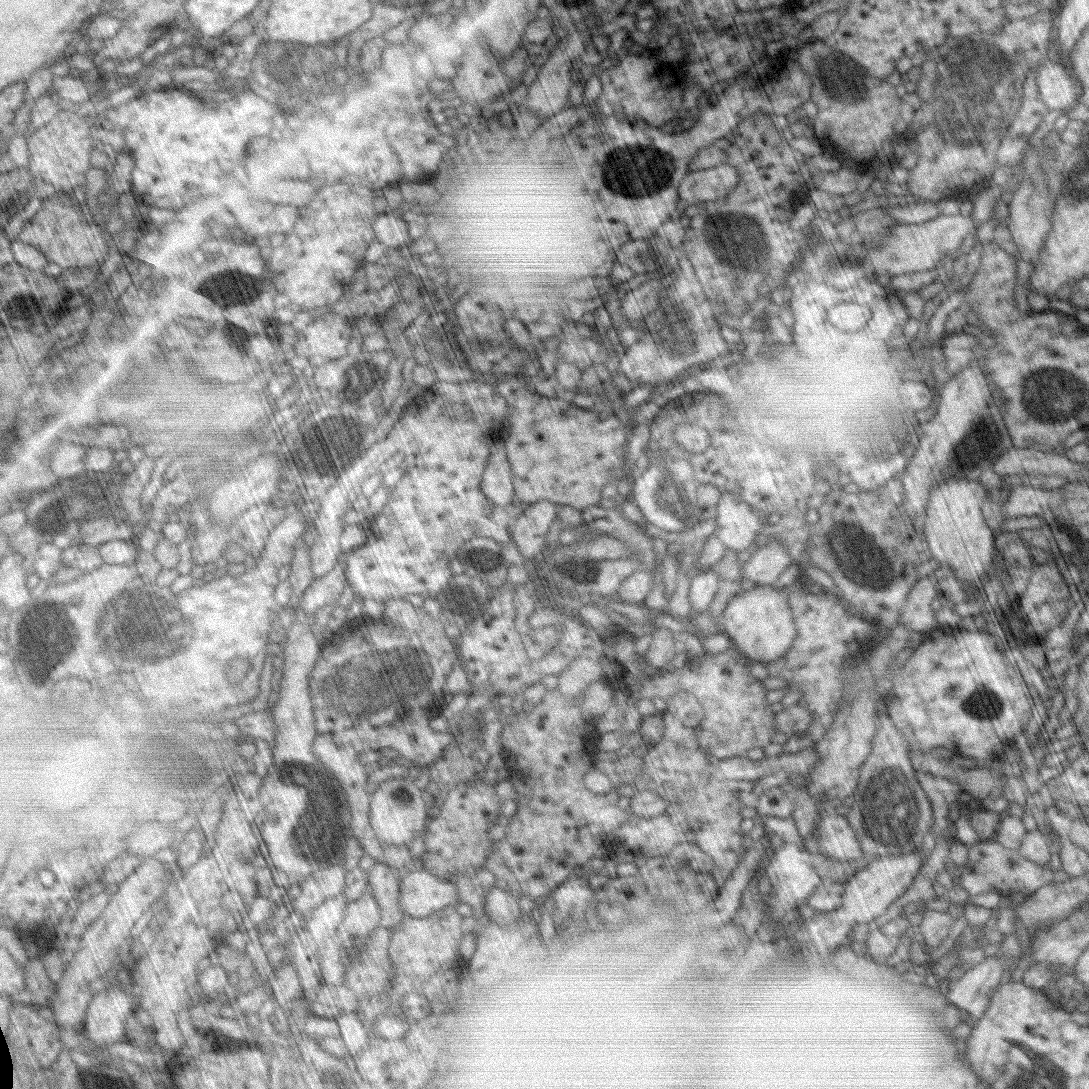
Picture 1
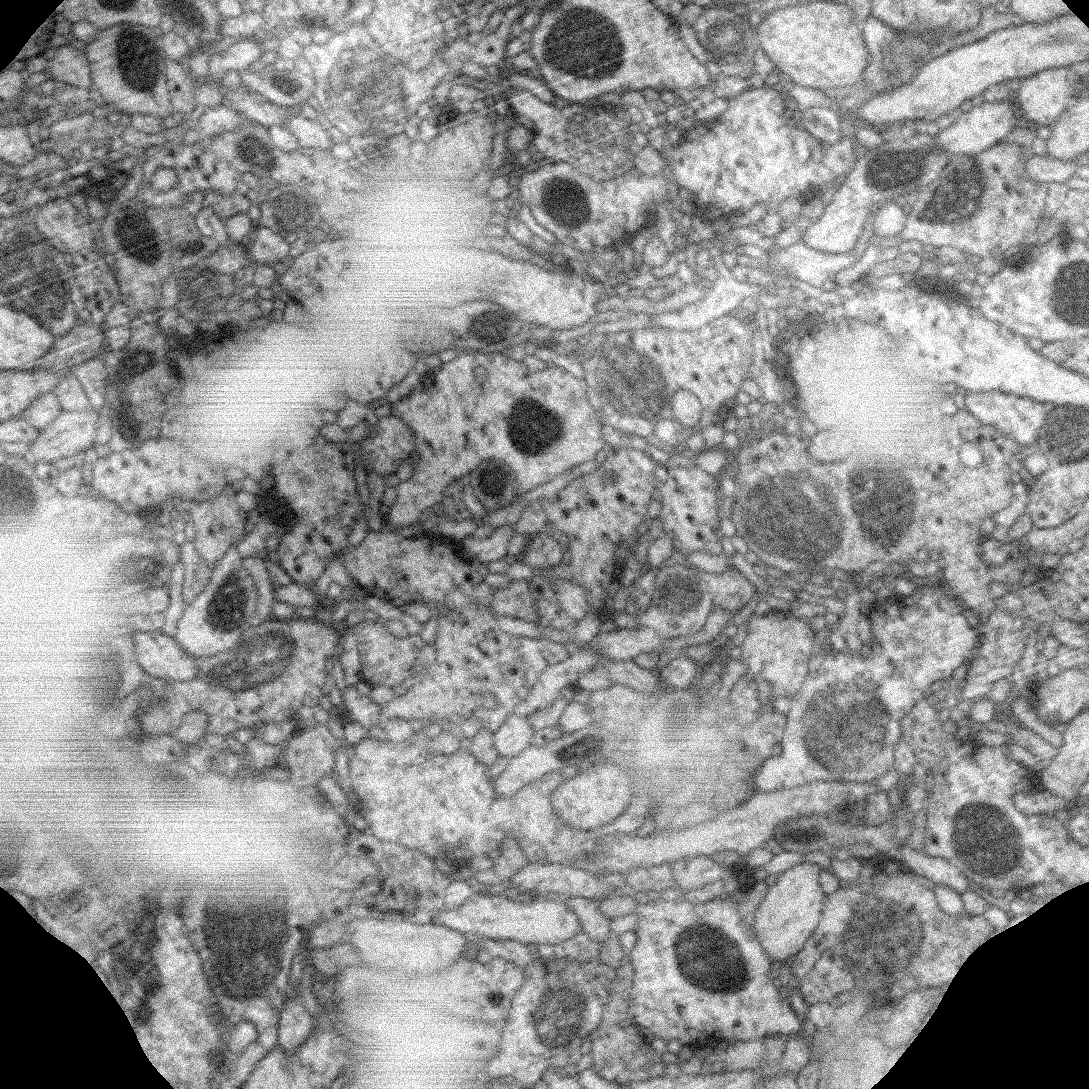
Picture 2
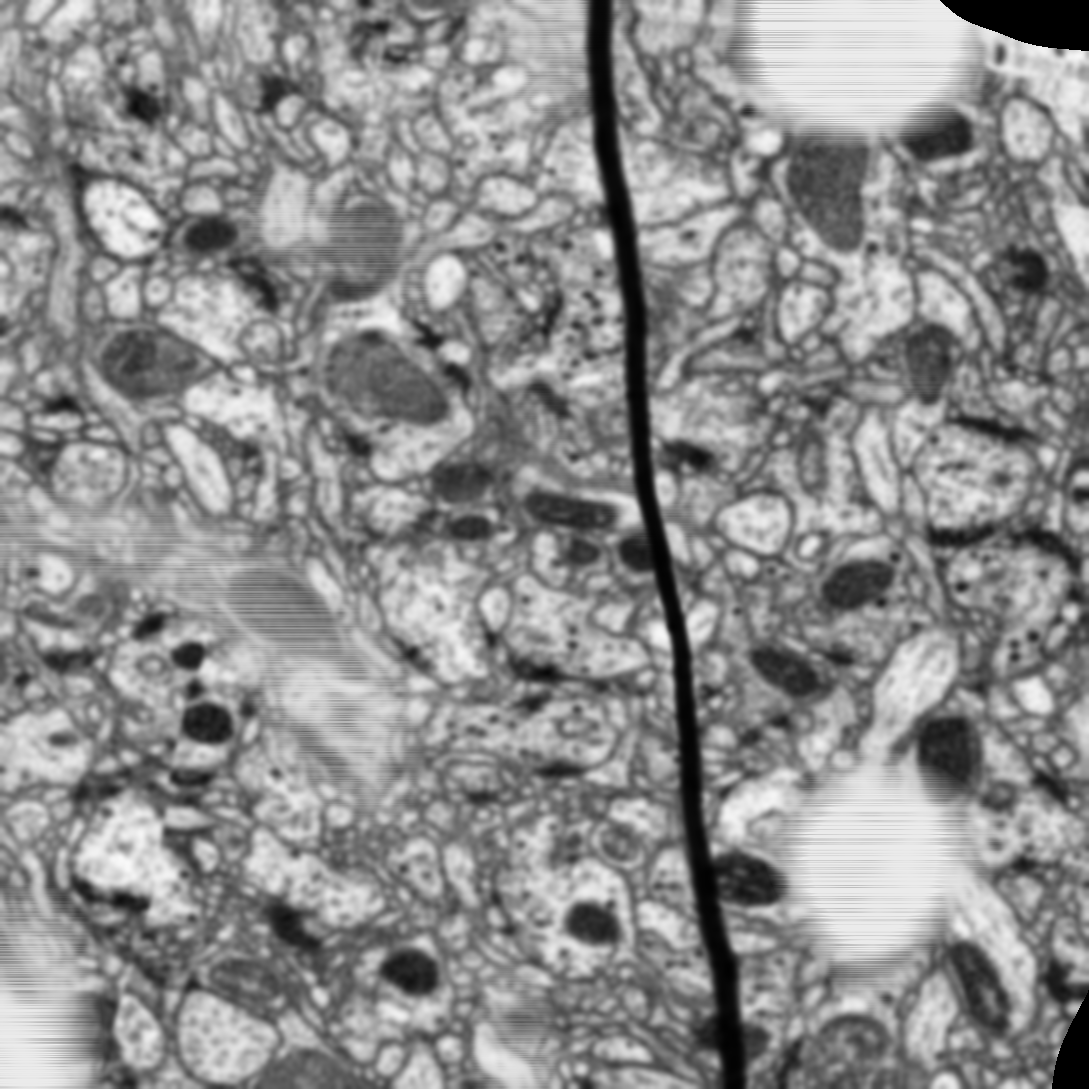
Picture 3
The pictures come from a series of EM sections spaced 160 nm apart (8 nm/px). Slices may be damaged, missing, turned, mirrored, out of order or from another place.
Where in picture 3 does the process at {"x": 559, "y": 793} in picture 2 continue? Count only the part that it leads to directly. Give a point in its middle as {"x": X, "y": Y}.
{"x": 761, "y": 522}

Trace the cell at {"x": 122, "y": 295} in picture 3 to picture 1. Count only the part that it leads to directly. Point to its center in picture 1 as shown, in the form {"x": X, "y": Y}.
{"x": 77, "y": 846}

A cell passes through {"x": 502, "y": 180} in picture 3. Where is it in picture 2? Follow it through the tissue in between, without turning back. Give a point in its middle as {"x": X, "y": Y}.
{"x": 161, "y": 655}

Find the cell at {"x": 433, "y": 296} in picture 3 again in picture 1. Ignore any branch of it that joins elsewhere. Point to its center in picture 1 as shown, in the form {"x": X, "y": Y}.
{"x": 400, "y": 813}

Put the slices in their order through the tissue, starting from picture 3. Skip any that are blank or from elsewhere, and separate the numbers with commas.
3, 1, 2

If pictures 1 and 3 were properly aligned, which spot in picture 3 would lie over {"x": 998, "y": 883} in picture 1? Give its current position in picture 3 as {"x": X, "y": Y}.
{"x": 1056, "y": 304}

